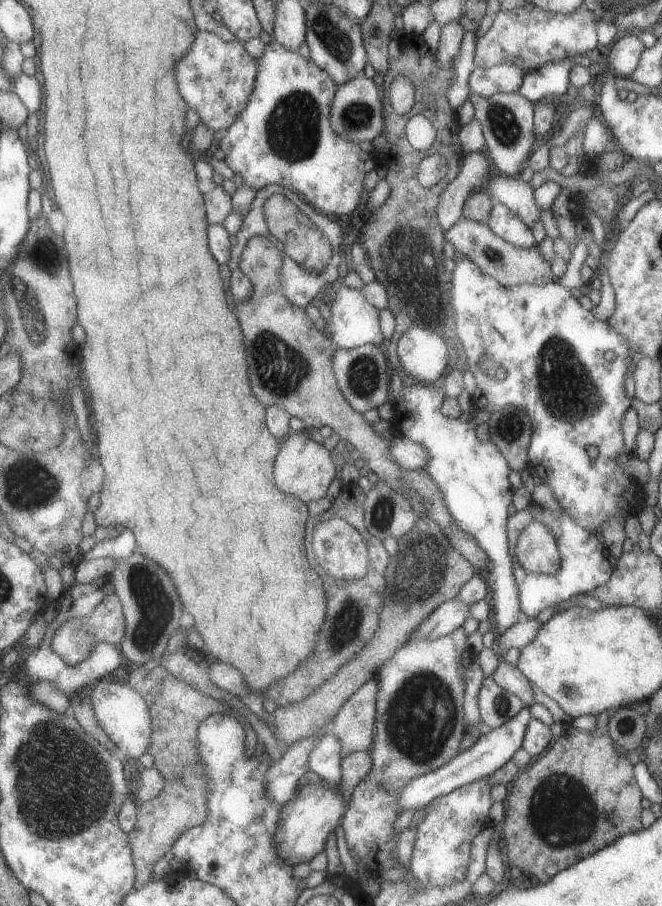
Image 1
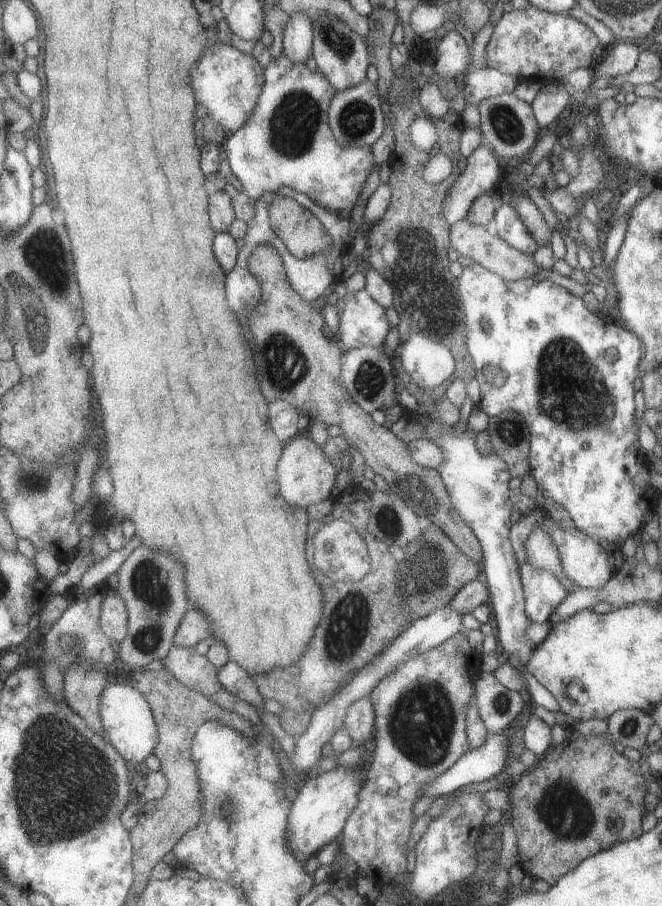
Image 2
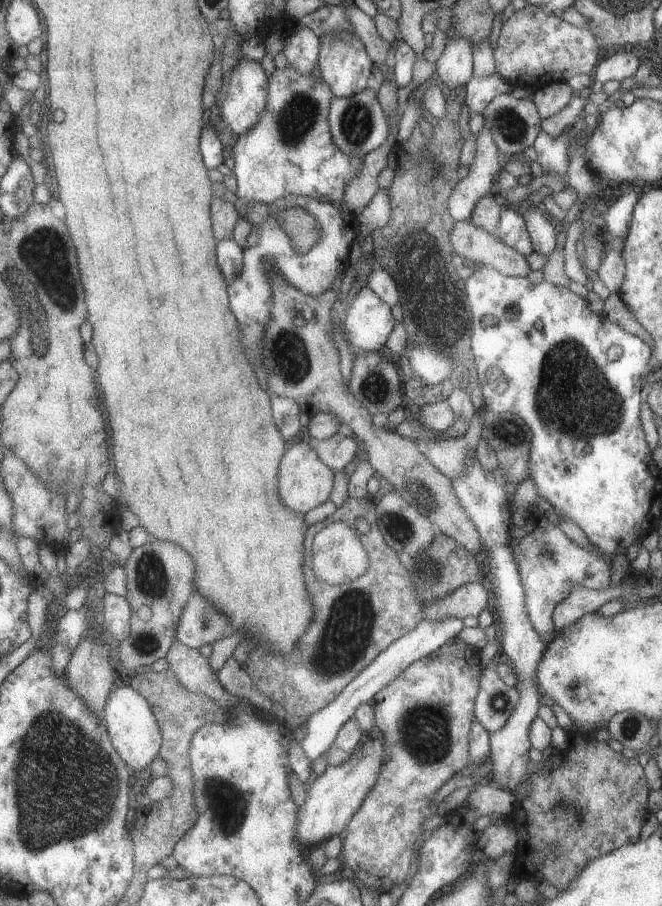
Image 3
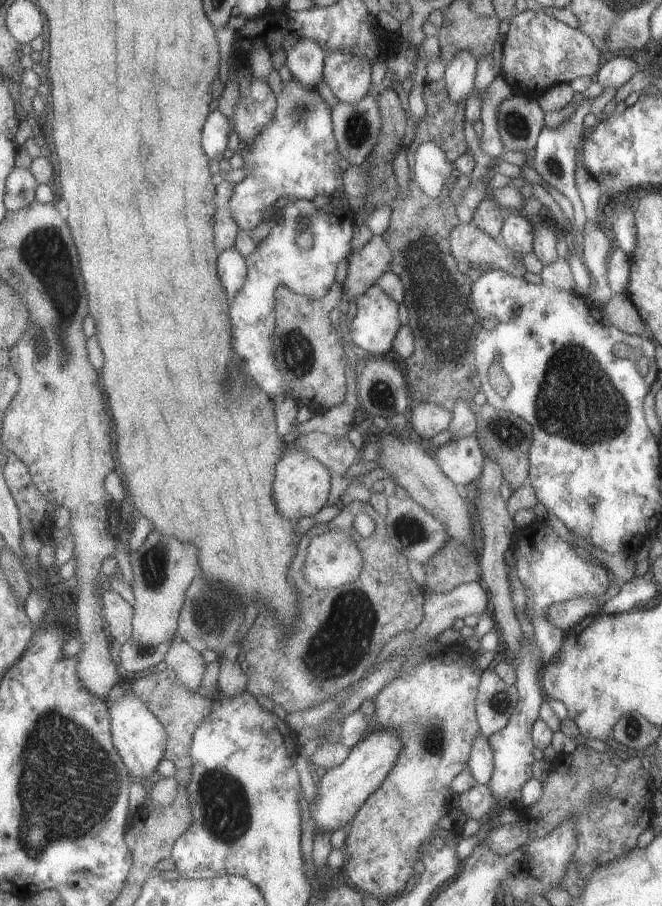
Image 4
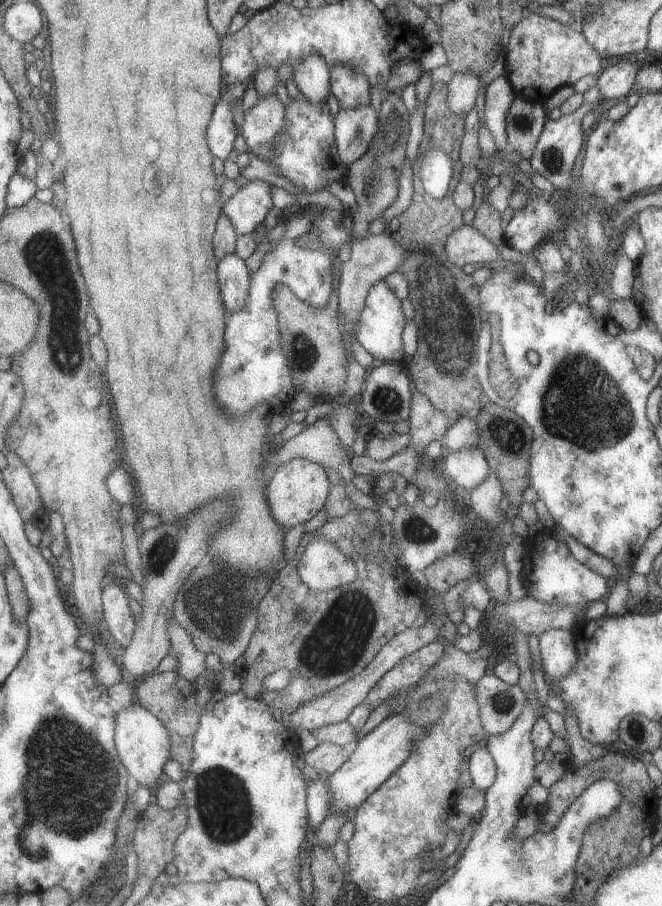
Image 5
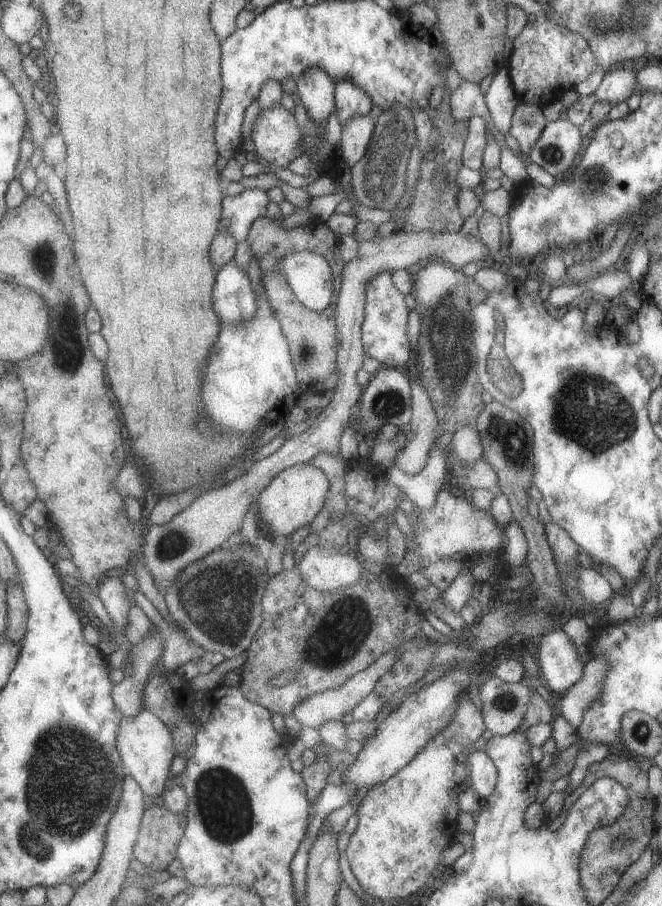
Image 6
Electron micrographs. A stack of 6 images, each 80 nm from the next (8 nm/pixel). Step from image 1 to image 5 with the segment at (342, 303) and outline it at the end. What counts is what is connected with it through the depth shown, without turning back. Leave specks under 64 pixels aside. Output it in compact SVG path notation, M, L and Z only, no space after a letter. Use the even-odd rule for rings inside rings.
M387 279L380 280L371 288L366 300L365 310L361 313L360 327L356 340L369 352L375 362L408 362L403 346L403 330L407 324L407 316L403 312L402 298L390 287Z

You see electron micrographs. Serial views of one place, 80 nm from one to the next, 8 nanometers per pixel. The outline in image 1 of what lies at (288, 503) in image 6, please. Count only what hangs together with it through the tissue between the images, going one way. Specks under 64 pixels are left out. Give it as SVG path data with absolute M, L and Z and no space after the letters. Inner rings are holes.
M311 431L291 432L289 438L282 441L282 451L276 460L276 480L279 488L287 494L299 497L306 503L327 496L331 482L337 476L337 466L333 462L330 449L319 444L311 436Z

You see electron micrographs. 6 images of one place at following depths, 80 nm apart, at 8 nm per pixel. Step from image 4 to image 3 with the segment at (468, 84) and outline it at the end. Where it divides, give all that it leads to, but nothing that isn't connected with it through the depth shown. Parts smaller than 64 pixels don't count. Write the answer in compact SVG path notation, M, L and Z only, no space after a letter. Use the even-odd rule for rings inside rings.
M454 36L446 43L441 57L437 60L437 76L451 90L460 89L472 77L472 48L463 38Z

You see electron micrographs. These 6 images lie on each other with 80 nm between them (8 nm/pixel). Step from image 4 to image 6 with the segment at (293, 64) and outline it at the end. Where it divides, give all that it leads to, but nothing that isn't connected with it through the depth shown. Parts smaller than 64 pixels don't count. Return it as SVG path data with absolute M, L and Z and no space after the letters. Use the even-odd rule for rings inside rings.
M311 69L297 80L297 94L304 104L307 115L317 123L327 123L338 110L336 82L323 69Z

